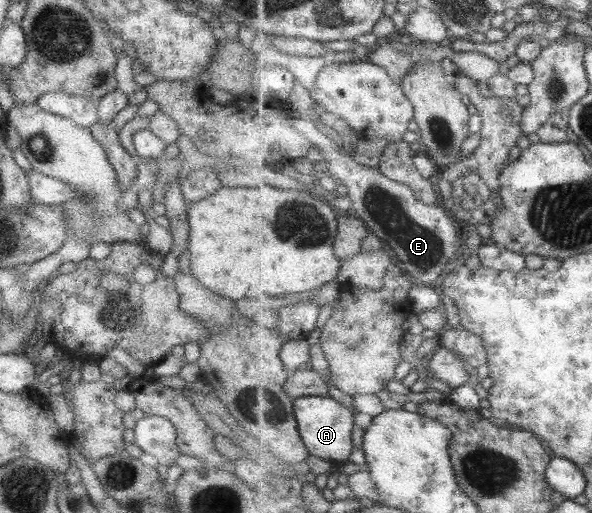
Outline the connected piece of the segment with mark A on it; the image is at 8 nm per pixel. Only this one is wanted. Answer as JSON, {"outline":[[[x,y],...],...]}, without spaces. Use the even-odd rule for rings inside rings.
{"outline":[[[304,395],[295,398],[295,415],[303,441],[313,456],[331,463],[347,462],[350,454],[354,452],[354,444],[352,444],[352,430],[356,426],[354,412],[356,414],[359,410],[355,408],[352,411],[331,397]]]}

